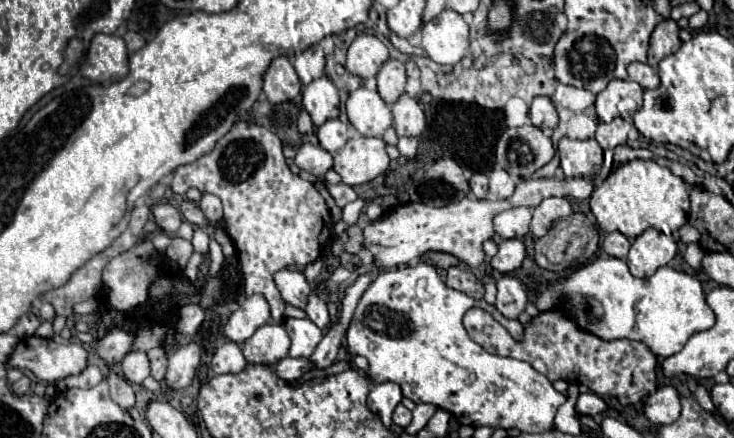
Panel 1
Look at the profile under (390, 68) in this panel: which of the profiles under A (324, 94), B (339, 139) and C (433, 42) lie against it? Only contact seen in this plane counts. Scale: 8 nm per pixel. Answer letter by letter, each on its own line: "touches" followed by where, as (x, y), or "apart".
A: apart
B: apart
C: apart

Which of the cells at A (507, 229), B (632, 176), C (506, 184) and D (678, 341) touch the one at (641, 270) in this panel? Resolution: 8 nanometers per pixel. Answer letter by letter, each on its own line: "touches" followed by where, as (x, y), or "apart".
A: apart
B: touches (656, 230)
C: apart
D: touches (641, 277)

